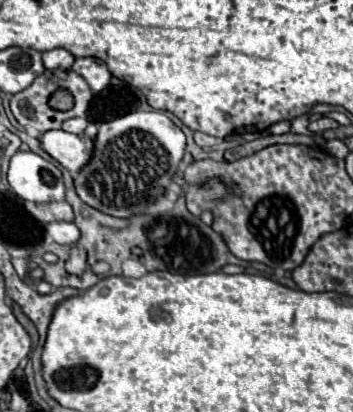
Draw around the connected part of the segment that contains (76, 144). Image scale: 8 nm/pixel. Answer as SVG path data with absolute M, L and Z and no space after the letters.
M52 130L46 132L40 138L42 148L60 162L72 176L76 176L92 158L94 152L94 140L84 134L70 134L64 130Z

